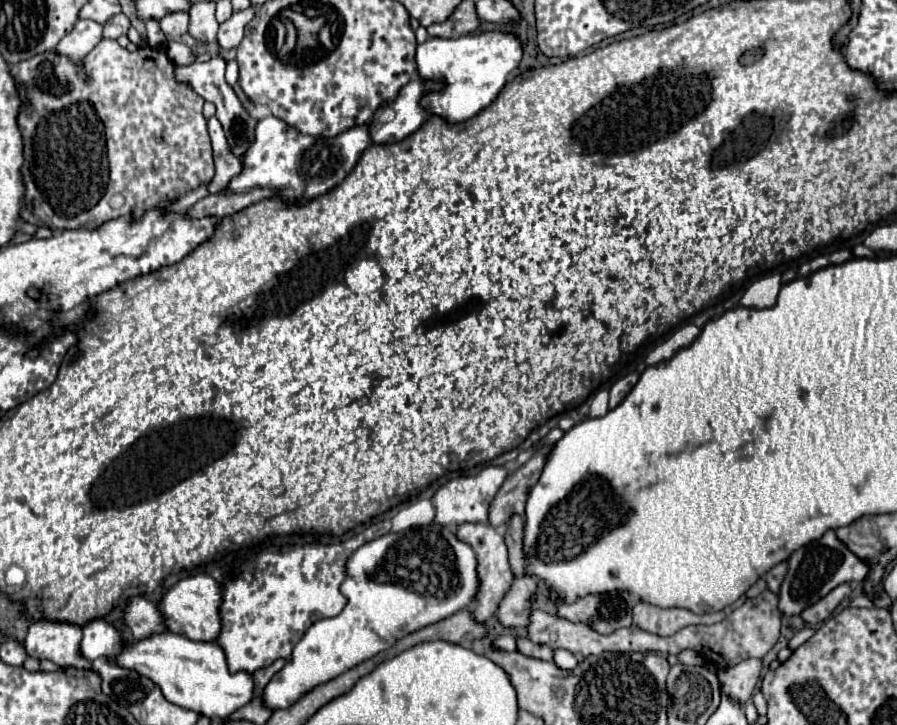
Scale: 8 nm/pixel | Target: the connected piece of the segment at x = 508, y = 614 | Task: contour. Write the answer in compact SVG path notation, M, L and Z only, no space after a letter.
M530 575L514 577L508 593L496 609L496 619L502 627L524 627L530 615L530 597L536 591L536 579Z

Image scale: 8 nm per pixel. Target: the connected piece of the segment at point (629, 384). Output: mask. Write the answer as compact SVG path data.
M628 373L612 385L612 389L610 389L610 409L614 409L614 405L618 405L626 397L626 393L630 393L630 389L636 385L638 377L640 377L638 373Z

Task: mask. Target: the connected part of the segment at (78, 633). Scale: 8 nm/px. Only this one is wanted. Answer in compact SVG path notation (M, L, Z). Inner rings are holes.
M34 623L28 629L24 649L28 657L38 661L50 659L60 667L90 669L90 661L82 659L78 645L82 639L82 629L68 623Z

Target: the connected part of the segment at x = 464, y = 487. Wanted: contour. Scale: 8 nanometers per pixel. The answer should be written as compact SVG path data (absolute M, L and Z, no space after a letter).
M484 467L480 473L476 475L460 475L456 479L450 479L448 483L444 483L432 497L432 505L436 507L436 517L434 523L440 525L460 525L460 523L486 523L488 521L488 505L494 499L496 491L500 489L500 485L504 483L508 471L504 467Z

